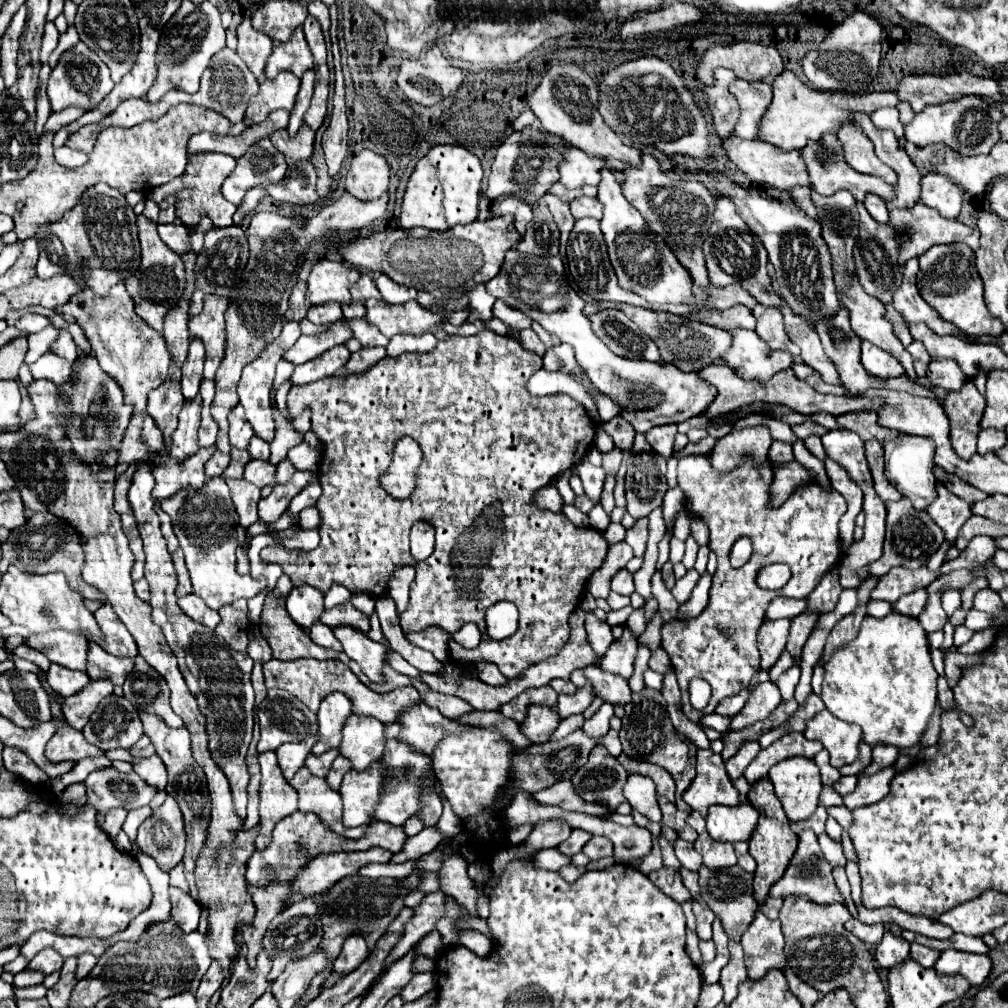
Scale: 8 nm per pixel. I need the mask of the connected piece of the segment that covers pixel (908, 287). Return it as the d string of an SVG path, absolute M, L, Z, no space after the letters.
M912 258L904 264L904 280L902 286L894 292L894 308L910 322L924 322L928 328L940 336L960 336L966 338L954 324L944 322L918 294L916 288L916 272L918 272L918 260Z

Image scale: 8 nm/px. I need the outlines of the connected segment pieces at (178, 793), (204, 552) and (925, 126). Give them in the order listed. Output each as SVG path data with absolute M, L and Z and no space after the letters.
M140 714L142 724L144 724L144 734L152 740L156 746L156 754L162 758L168 770L168 786L166 792L174 796L178 802L182 814L184 814L184 830L186 830L186 854L184 856L200 856L206 836L208 836L208 820L210 820L210 796L208 796L208 786L206 786L206 776L202 768L196 764L192 758L190 750L190 734L186 728L170 728L164 724L160 716L154 714Z
M210 478L198 490L190 486L182 488L170 498L160 500L160 508L172 518L174 534L180 540L180 548L186 556L194 594L198 594L206 602L206 606L218 610L220 606L230 604L238 598L250 598L266 586L264 580L252 580L250 576L240 576L236 572L238 516L224 480Z
M964 96L956 102L928 106L920 114L914 116L910 124L904 126L906 140L916 146L926 146L934 142L944 142L952 150L960 152L962 156L974 156L974 154L988 154L992 146L1000 140L998 124L1004 118L1004 114L998 110L998 106L990 106L984 98L978 96Z

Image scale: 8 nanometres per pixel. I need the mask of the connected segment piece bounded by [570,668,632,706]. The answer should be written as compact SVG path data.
M580 668L576 672L572 672L570 680L576 684L576 686L584 686L586 682L592 684L592 690L594 690L594 696L596 698L602 698L604 702L610 702L610 704L628 704L630 700L630 688L628 688L628 682L616 674L606 674L602 672L600 668Z

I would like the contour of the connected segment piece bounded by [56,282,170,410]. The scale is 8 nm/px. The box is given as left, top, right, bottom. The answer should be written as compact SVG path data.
M120 282L112 286L108 296L96 296L90 290L82 290L72 296L68 304L56 308L56 312L76 318L76 324L84 330L100 368L122 388L124 404L134 406L136 410L146 410L148 392L160 386L160 382L166 378L170 354L162 334L148 328L148 324L134 312L132 298L124 290L124 284Z

